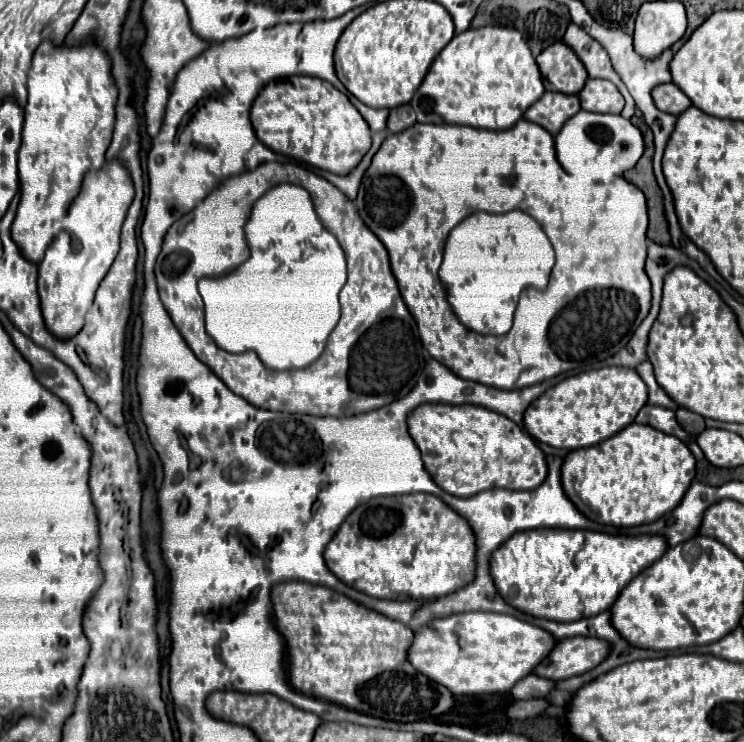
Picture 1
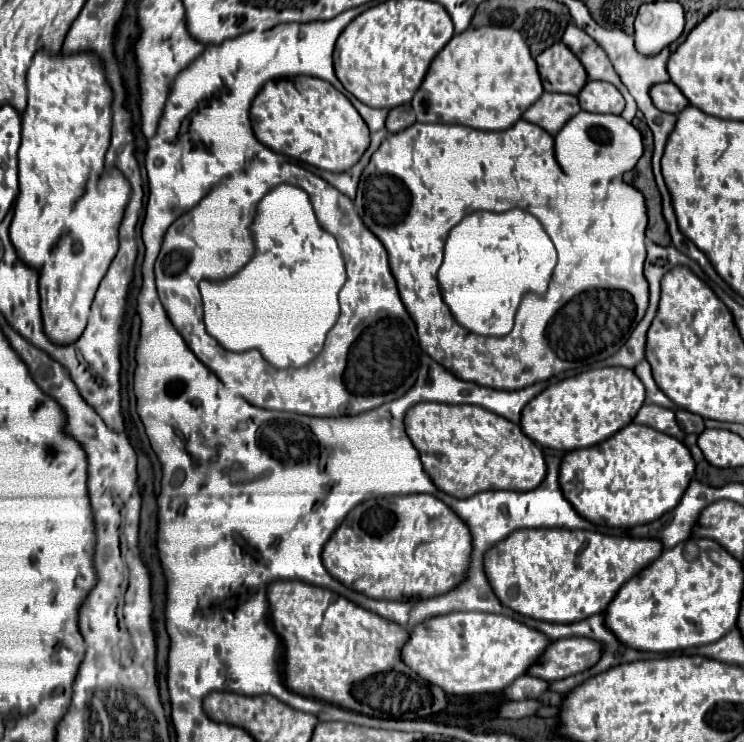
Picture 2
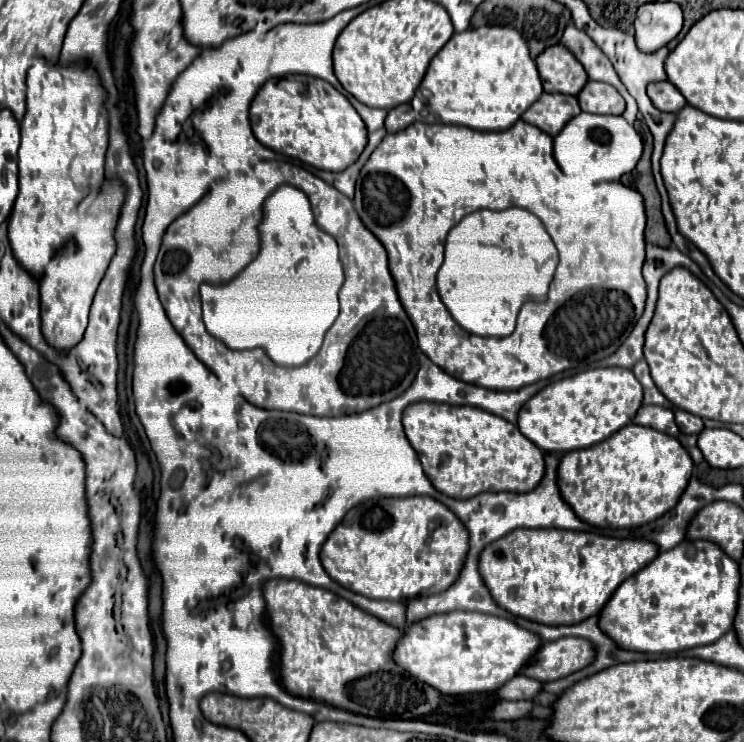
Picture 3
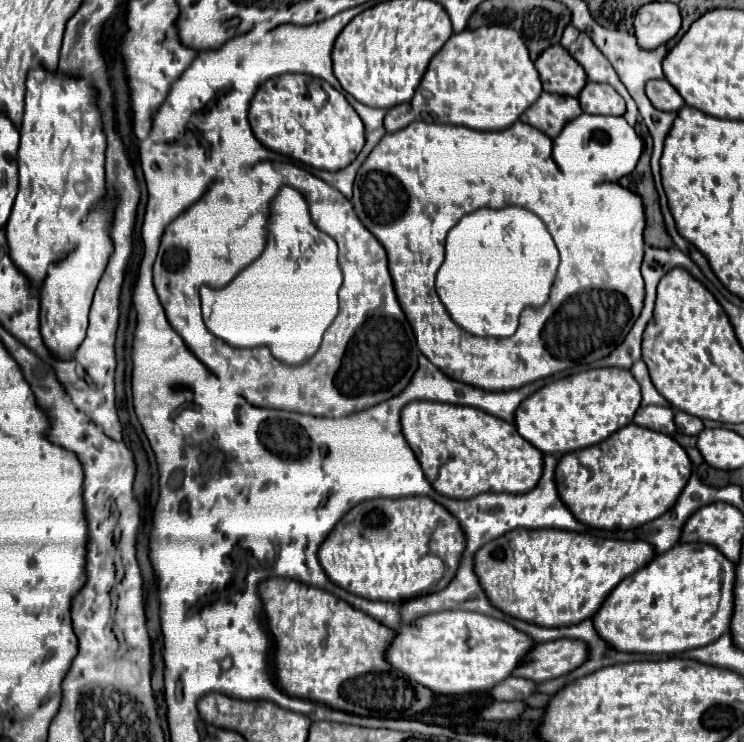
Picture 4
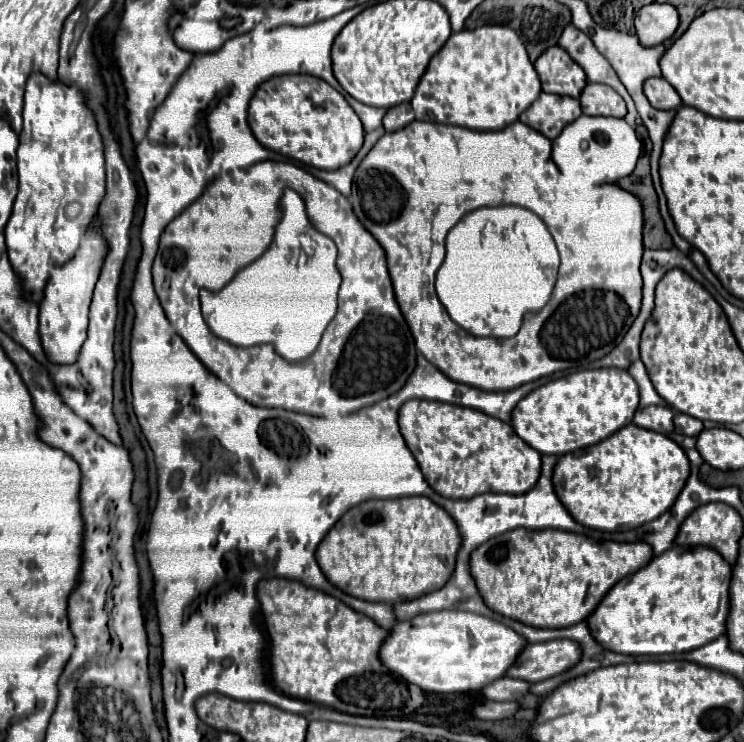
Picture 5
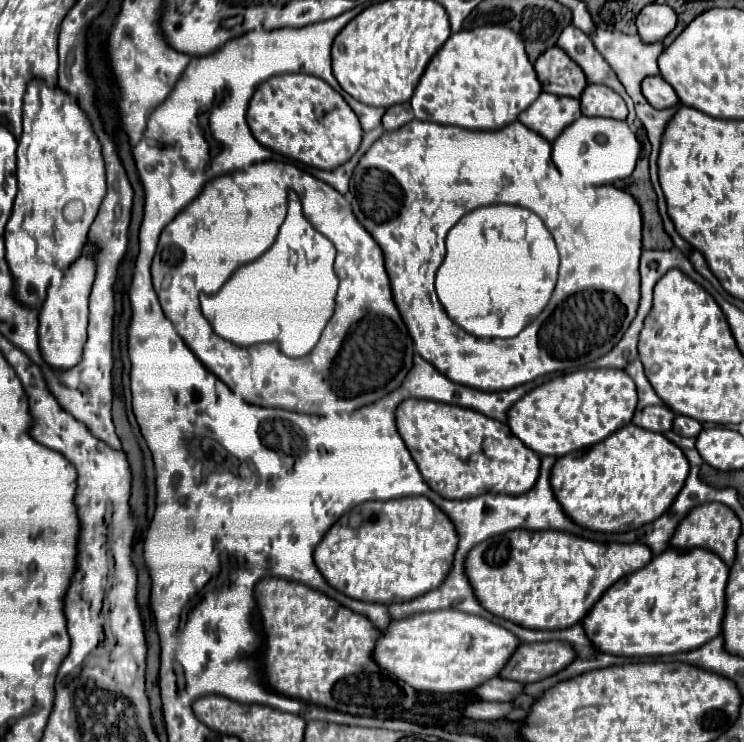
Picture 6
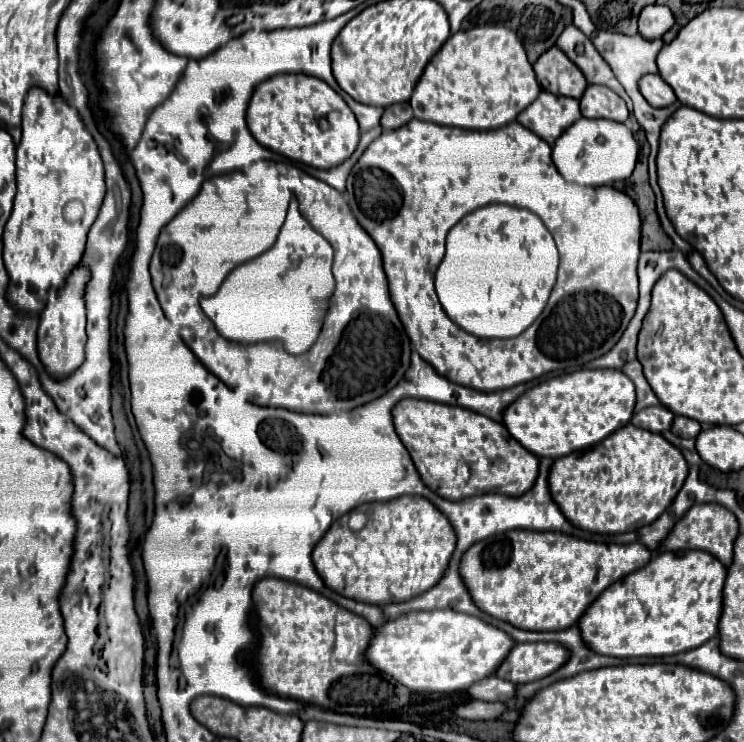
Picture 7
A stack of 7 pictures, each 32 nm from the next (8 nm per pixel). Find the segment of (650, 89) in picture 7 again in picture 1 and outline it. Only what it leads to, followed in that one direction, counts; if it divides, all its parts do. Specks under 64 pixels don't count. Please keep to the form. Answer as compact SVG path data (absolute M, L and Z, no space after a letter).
M668 82L668 84L660 84L658 88L652 90L652 98L656 108L660 108L662 112L674 114L678 116L680 112L684 112L692 102L680 92L680 88L676 88L676 84Z

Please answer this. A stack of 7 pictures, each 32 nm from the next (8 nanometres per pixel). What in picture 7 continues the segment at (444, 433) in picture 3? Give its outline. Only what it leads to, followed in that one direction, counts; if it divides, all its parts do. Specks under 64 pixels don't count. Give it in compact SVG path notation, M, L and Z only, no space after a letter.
M404 398L392 408L392 418L394 430L406 446L422 482L446 500L462 500L488 492L520 496L532 488L538 476L538 458L520 448L500 422L482 414L460 406Z

